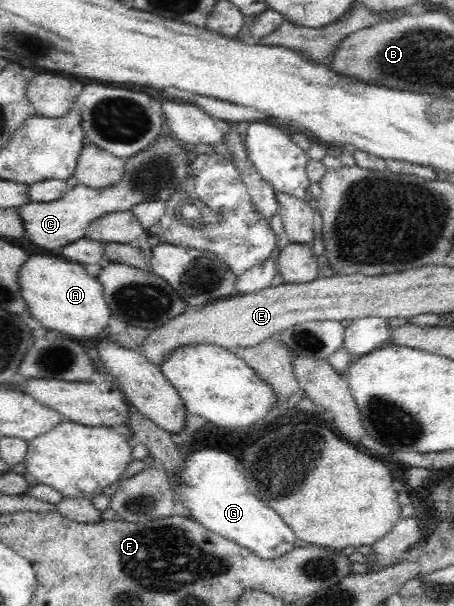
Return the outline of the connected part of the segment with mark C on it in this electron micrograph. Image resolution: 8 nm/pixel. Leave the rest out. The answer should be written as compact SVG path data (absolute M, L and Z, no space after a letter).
M164 133L154 138L144 149L127 157L118 181L105 188L94 188L76 184L69 188L64 197L49 202L28 202L18 208L27 238L46 249L62 249L78 239L85 238L86 228L99 217L109 213L131 211L136 205L146 201L170 201L186 179L192 177L192 160L188 157L186 145L180 145L172 133Z

